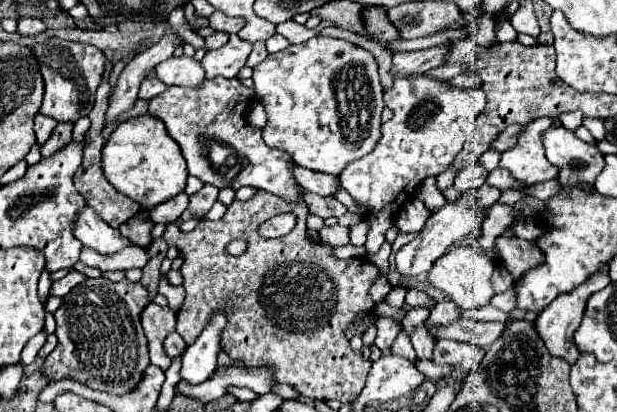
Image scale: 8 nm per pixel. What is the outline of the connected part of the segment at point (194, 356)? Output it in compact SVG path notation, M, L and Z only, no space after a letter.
M227 306L215 310L205 326L205 330L197 336L197 340L187 346L183 354L181 378L189 384L199 384L207 380L217 368L217 356L221 352L221 334L227 326Z

